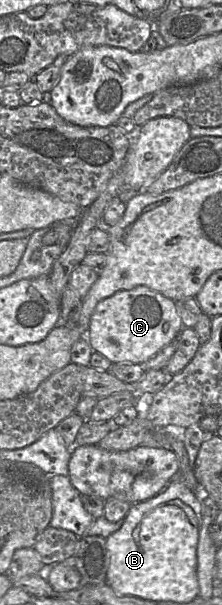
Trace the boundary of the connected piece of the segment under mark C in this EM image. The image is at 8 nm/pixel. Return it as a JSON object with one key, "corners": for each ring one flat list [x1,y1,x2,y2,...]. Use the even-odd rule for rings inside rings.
{"corners":[[137,286,130,290,117,291,97,303,90,318,87,342,93,352,102,354,112,364,144,364,169,342,176,340,182,328,182,321,173,300,146,286]]}

